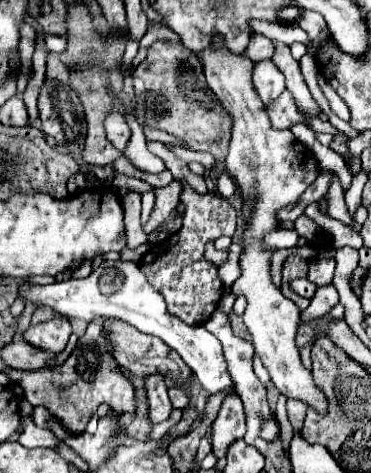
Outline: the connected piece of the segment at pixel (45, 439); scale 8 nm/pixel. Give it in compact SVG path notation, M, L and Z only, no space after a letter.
M31 416L22 420L24 424L23 433L19 436L18 442L27 448L44 447L53 450L62 442L49 430L38 428L32 421Z

